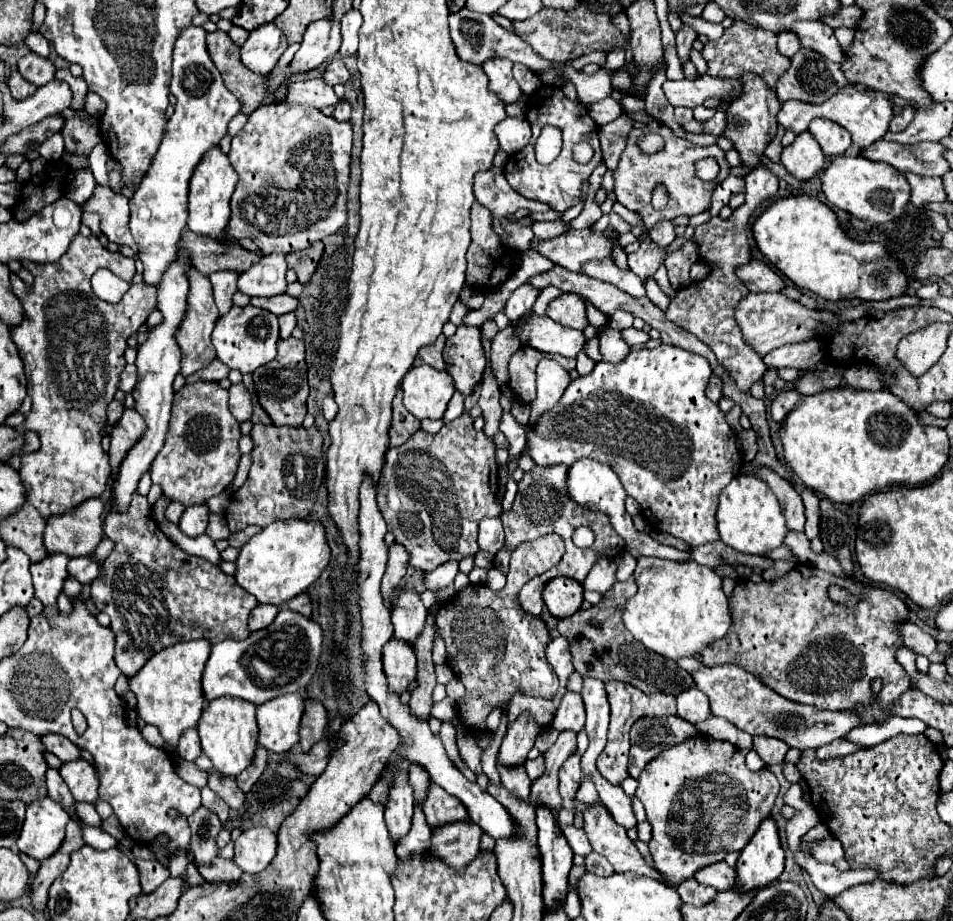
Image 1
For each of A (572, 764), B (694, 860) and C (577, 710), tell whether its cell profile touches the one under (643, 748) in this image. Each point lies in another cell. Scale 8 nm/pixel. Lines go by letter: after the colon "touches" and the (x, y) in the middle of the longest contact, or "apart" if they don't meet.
A: apart
B: touches (665, 750)
C: apart

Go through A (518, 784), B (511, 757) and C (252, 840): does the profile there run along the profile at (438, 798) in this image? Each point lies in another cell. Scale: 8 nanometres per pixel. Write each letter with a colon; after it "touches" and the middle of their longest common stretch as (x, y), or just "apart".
A: apart
B: apart
C: apart

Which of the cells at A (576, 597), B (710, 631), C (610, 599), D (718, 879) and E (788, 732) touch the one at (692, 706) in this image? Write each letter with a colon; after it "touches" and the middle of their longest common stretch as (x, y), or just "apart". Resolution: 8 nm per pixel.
A: apart
B: apart
C: touches (685, 690)
D: apart
E: touches (706, 696)

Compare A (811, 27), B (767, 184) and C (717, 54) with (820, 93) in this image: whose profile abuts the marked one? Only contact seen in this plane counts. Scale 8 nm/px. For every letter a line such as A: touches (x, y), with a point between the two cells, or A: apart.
A: touches (822, 55)
B: apart
C: touches (784, 73)

